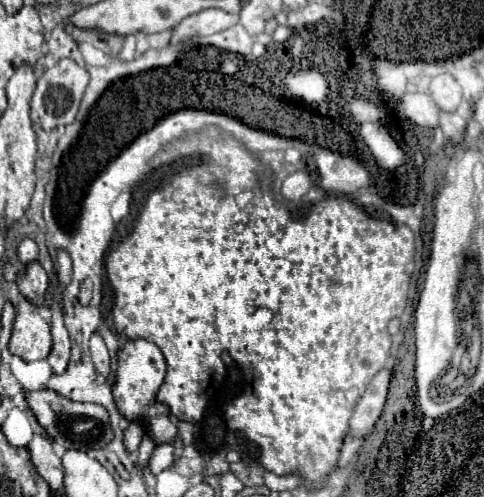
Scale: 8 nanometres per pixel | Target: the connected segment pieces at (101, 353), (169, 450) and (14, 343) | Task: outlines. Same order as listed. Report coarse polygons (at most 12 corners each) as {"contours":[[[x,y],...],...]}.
{"contours":[[[100,332],[90,336],[96,372],[110,376],[110,354]],[[162,444],[154,448],[148,470],[158,476],[172,468],[174,446]],[[16,304],[10,352],[24,362],[52,350],[50,324],[38,306]]]}

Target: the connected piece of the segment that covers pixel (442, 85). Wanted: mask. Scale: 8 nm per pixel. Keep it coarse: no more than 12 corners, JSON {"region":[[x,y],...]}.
{"region":[[448,74],[430,84],[440,110],[456,112],[462,92]]}

